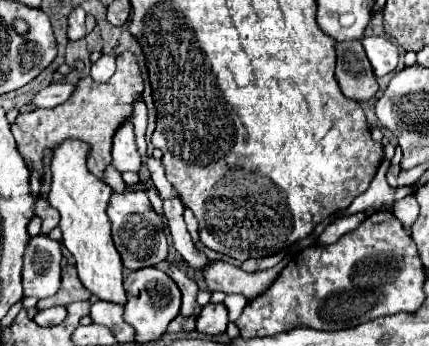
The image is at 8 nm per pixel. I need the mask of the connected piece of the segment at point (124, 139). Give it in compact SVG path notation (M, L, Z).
M125 122L113 138L113 166L119 172L139 172L141 168L141 154L137 152L131 122Z

